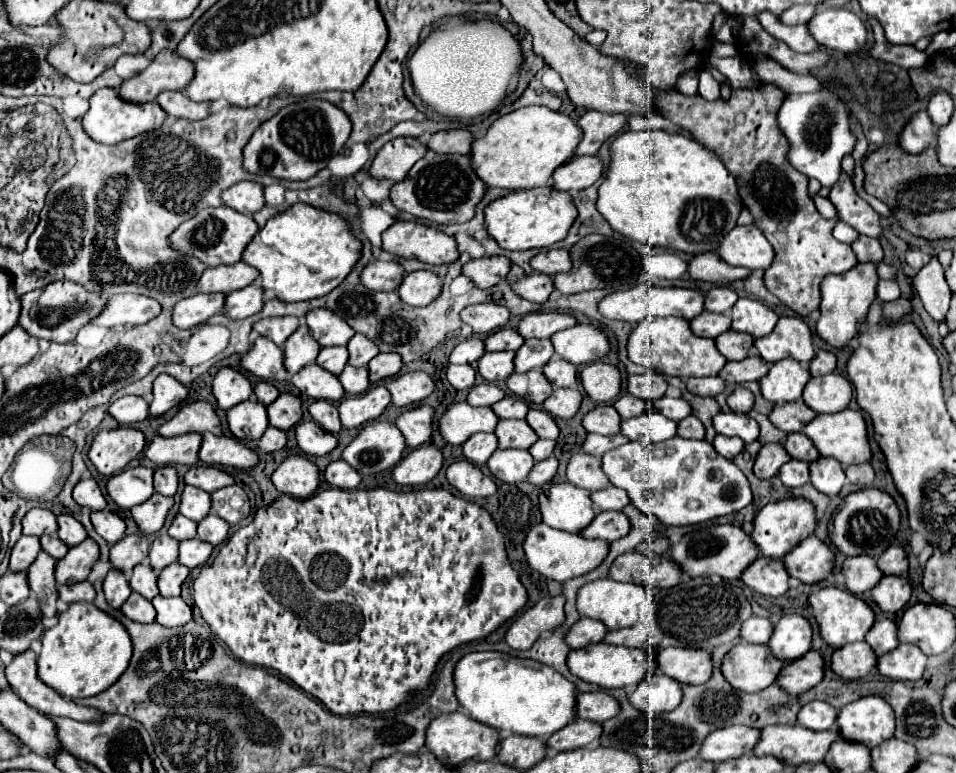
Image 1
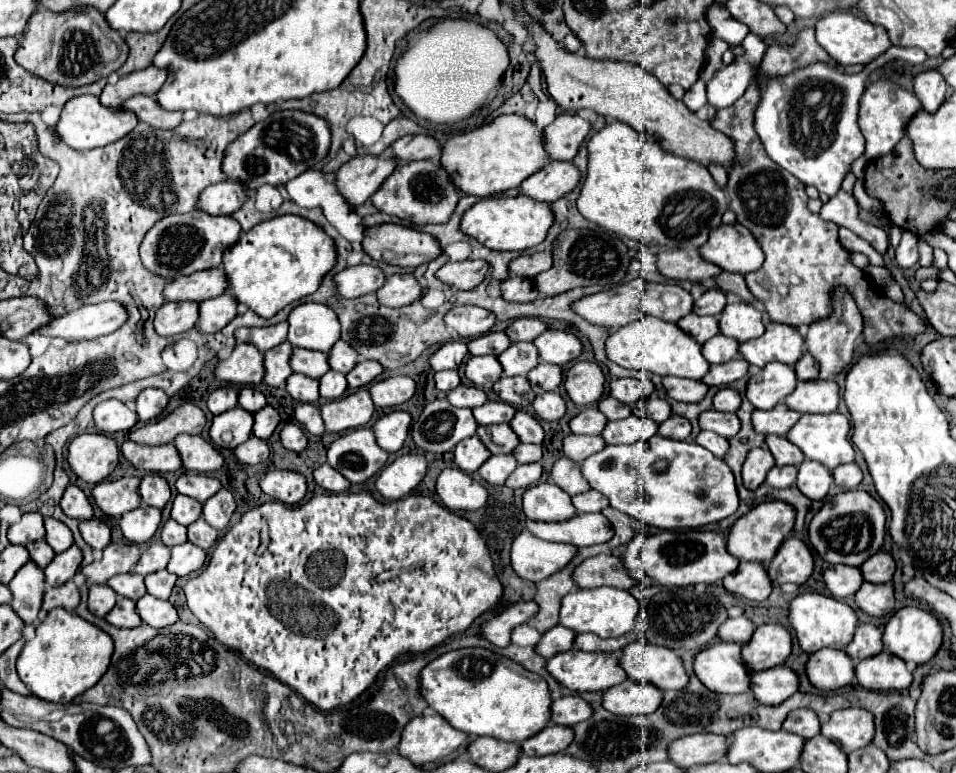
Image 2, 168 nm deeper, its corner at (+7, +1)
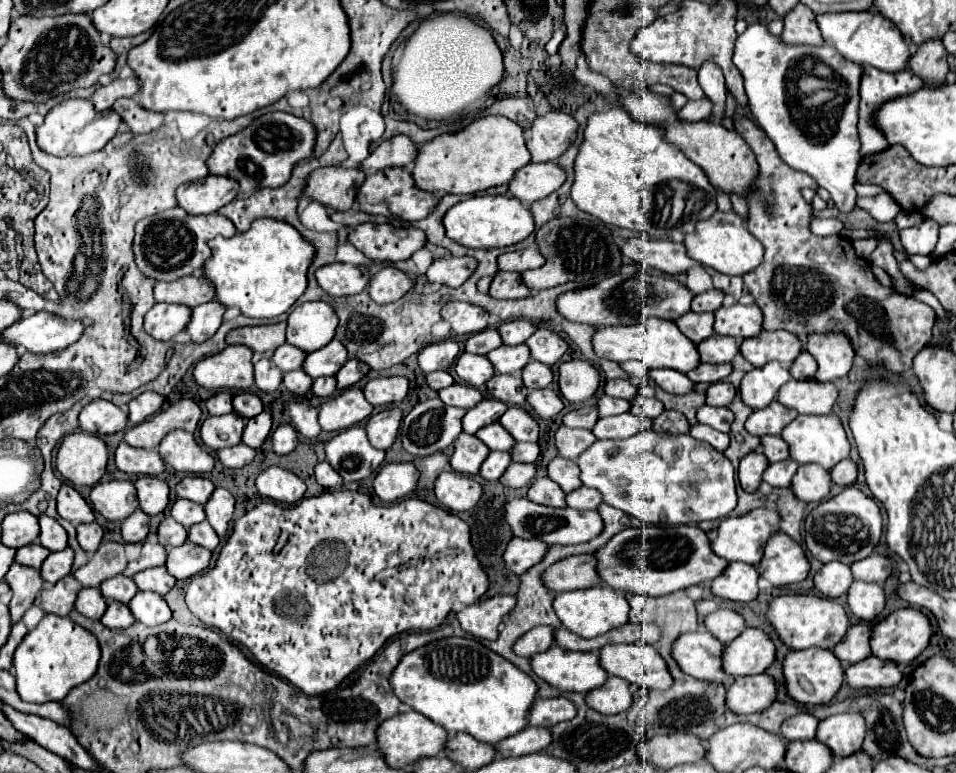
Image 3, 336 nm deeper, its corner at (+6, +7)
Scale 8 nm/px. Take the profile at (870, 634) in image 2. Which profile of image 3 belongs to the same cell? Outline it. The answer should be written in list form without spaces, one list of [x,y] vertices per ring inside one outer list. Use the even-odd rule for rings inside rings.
[[[860,622],[860,624],[854,624],[848,628],[846,640],[842,638],[834,648],[834,654],[840,658],[844,668],[860,662],[872,654],[870,634],[872,634],[872,626],[866,622]]]

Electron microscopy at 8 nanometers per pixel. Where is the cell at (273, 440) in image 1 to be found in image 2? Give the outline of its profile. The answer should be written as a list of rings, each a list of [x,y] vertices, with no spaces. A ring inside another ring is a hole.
[[[251,436],[247,442],[243,442],[241,446],[237,446],[233,450],[233,456],[241,464],[249,464],[249,466],[261,464],[269,458],[269,446],[267,446],[267,442],[259,442],[259,438]]]

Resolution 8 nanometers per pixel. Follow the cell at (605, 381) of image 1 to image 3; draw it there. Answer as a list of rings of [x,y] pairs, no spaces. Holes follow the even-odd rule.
[[[570,360],[560,364],[560,392],[570,402],[584,402],[594,396],[600,384],[600,372],[588,360]]]

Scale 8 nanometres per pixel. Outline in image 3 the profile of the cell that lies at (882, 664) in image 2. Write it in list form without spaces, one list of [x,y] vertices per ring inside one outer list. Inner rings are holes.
[[[868,656],[866,660],[846,668],[846,680],[852,688],[892,688],[900,684],[902,672],[892,660]]]

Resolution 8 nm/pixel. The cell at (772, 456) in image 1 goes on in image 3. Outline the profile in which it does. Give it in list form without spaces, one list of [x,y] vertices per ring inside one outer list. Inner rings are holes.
[[[752,452],[752,454],[744,456],[740,462],[740,468],[738,468],[740,486],[746,492],[756,492],[762,482],[762,472],[766,470],[766,466],[768,466],[768,460],[766,460],[766,456],[762,456],[762,452]]]

